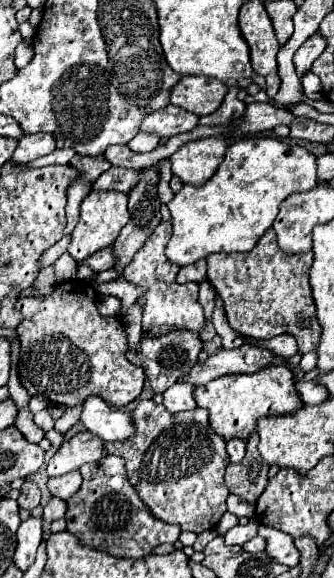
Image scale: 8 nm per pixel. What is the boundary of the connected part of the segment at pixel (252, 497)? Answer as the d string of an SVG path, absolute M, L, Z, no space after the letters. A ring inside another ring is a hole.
M253 432L247 440L247 454L243 462L229 464L225 472L225 486L229 488L229 492L251 504L257 502L269 480L267 478L269 466L261 462L257 446L259 446L259 436L257 432Z

